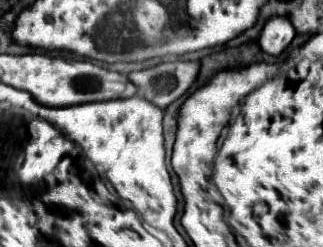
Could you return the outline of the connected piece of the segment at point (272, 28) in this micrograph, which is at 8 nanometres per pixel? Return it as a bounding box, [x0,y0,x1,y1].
[258,19,296,57]

